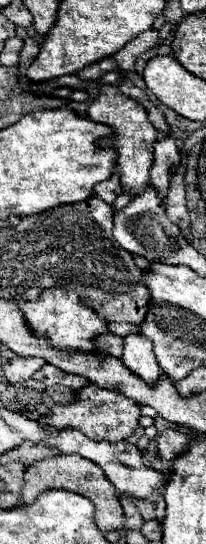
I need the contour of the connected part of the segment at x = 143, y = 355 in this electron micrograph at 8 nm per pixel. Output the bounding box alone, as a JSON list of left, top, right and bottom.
[122,334,160,382]

